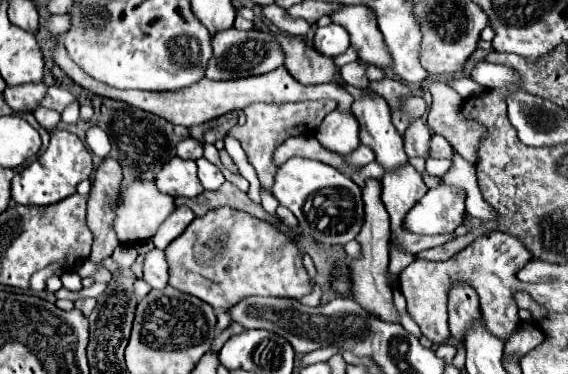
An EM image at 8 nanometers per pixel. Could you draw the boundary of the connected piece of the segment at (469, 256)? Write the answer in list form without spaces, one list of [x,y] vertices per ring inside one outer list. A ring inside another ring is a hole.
[[[500,230],[478,236],[470,246],[466,246],[460,254],[456,254],[448,262],[414,260],[400,274],[400,290],[406,298],[406,310],[430,342],[442,344],[450,336],[448,334],[448,312],[446,312],[448,290],[452,282],[466,282],[480,296],[480,310],[484,314],[486,328],[500,340],[506,340],[520,324],[518,306],[514,302],[514,292],[518,292],[520,288],[520,280],[516,278],[516,274],[530,260],[532,260],[532,254],[524,248],[524,244],[516,240],[514,236],[500,232]]]

